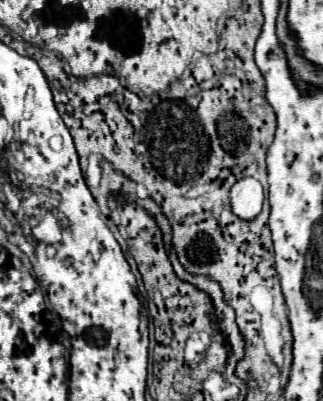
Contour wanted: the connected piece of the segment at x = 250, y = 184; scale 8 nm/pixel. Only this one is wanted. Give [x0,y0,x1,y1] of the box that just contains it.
[231,178,264,220]

